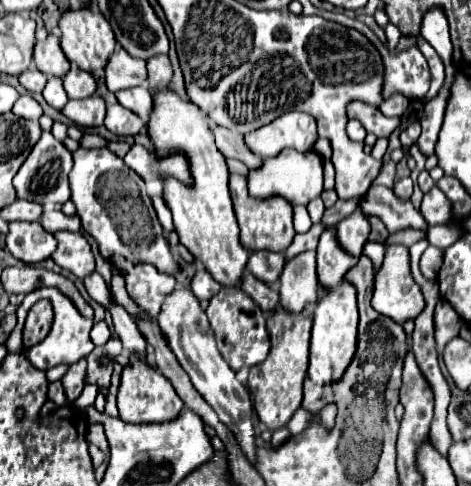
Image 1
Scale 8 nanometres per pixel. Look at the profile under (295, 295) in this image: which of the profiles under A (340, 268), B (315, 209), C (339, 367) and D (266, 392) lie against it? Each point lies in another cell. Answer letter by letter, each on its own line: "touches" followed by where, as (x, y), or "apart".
A: touches (316, 268)
B: apart
C: touches (316, 300)
D: touches (292, 313)

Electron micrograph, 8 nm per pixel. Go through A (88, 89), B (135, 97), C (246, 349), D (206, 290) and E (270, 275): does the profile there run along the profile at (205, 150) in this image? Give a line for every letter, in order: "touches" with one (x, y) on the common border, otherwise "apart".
A: apart
B: touches (151, 109)
C: touches (231, 289)
D: touches (211, 275)
E: touches (247, 262)

